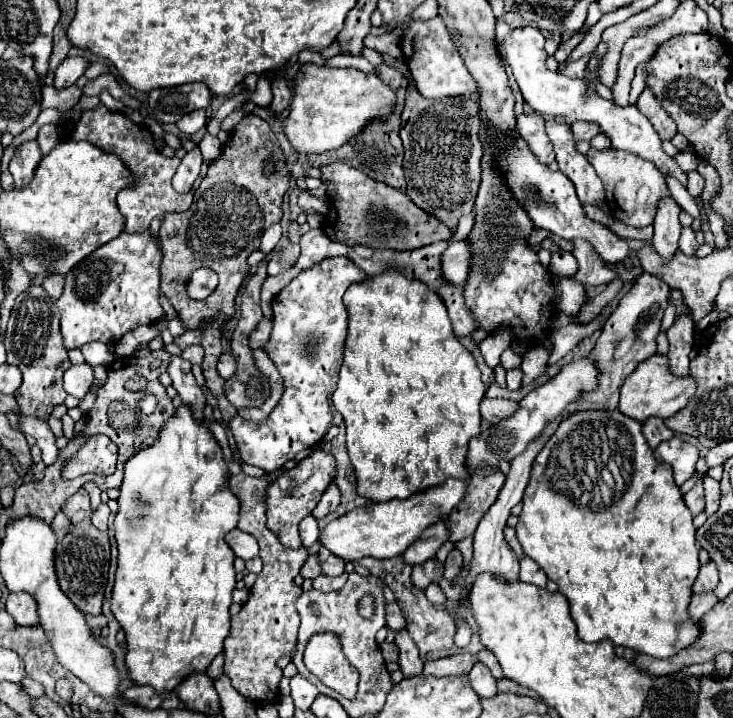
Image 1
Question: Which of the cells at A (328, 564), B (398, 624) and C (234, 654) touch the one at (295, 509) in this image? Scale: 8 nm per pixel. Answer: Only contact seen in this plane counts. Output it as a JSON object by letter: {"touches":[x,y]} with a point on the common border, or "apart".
{"A":"apart","B":"apart","C":{"touches":[266,518]}}

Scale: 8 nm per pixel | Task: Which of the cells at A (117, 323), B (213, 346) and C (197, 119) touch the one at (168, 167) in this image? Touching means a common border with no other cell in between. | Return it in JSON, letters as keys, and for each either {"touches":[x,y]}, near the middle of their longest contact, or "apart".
{"A":{"touches":[135,232]},"B":{"touches":[184,210]},"C":"apart"}

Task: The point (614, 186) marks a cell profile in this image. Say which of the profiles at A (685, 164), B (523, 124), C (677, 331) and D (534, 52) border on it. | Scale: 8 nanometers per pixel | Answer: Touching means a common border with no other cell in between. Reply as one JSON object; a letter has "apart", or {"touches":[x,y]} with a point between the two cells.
{"A":"apart","B":"apart","C":"apart","D":{"touches":[640,156]}}

